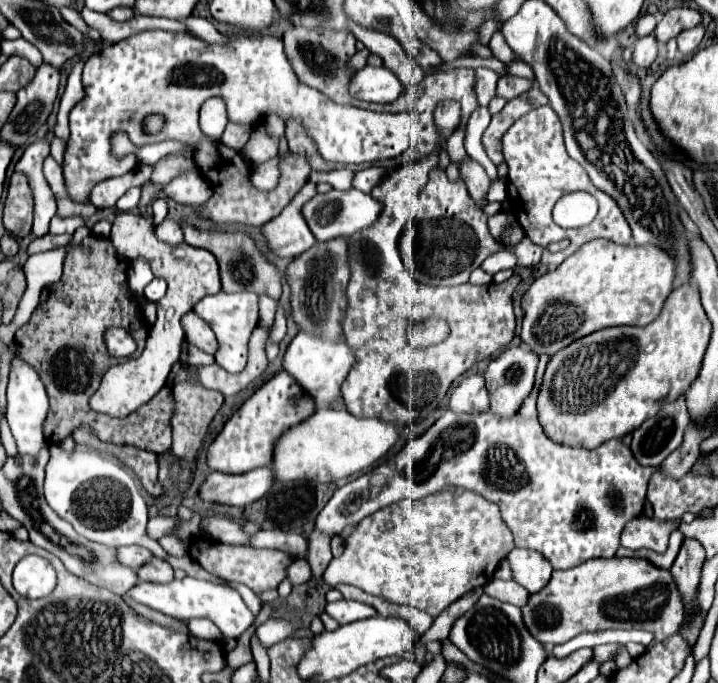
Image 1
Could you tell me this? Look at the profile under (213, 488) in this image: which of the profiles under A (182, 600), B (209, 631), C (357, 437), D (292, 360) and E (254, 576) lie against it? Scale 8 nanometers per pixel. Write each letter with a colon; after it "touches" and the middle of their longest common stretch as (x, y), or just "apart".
A: apart
B: apart
C: touches (271, 472)
D: apart
E: apart

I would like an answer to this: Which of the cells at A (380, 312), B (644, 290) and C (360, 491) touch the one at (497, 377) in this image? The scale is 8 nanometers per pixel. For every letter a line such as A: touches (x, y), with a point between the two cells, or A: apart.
A: touches (499, 352)
B: touches (530, 349)
C: touches (517, 409)

